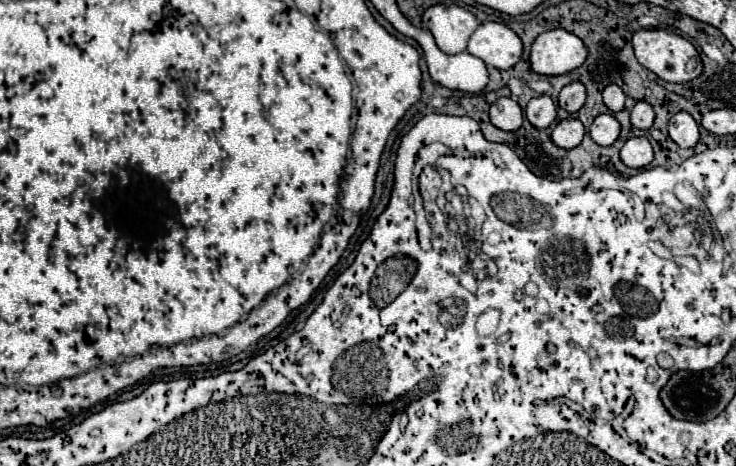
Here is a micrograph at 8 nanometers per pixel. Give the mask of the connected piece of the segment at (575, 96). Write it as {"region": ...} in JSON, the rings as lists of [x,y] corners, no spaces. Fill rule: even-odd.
{"region":[[[578,81],[564,85],[558,97],[558,105],[570,113],[576,113],[584,105],[584,101],[586,101],[586,87]]]}

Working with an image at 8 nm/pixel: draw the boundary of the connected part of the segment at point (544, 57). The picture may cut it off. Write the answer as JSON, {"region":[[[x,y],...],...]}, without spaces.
{"region":[[[566,29],[544,31],[536,37],[530,63],[532,71],[540,75],[564,75],[586,61],[586,45]]]}

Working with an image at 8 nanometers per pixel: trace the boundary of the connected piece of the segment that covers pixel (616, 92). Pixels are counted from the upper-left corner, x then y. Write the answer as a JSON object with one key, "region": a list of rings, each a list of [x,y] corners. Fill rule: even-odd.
{"region":[[[610,85],[606,87],[606,91],[602,91],[602,97],[604,97],[604,105],[610,109],[610,111],[622,111],[624,109],[624,91],[618,87],[618,85]]]}

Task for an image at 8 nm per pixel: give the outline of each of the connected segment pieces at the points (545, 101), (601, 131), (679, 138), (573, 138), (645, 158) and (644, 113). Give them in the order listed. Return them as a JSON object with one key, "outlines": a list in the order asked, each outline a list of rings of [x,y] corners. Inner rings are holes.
{"outlines":[[[[538,95],[528,101],[526,117],[534,127],[546,129],[556,119],[556,105],[548,95]]],[[[602,113],[590,125],[590,137],[598,145],[612,145],[620,135],[620,123],[614,119],[612,113]]],[[[678,111],[676,115],[670,117],[668,121],[668,133],[672,137],[674,143],[678,143],[680,147],[694,147],[700,139],[698,133],[698,125],[694,121],[694,117],[686,111]]],[[[564,119],[552,131],[552,141],[562,149],[574,149],[584,137],[584,125],[580,119]]],[[[632,137],[620,149],[622,161],[632,169],[642,169],[652,161],[652,147],[646,137]]],[[[636,101],[636,105],[630,111],[632,127],[636,129],[650,129],[654,123],[654,111],[646,101]]]]}

